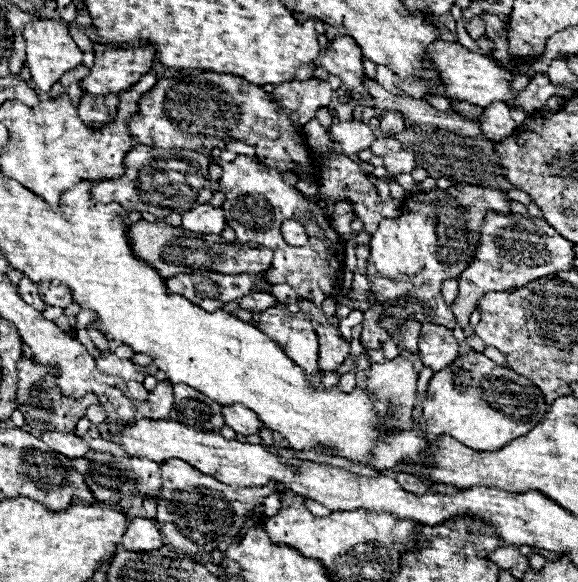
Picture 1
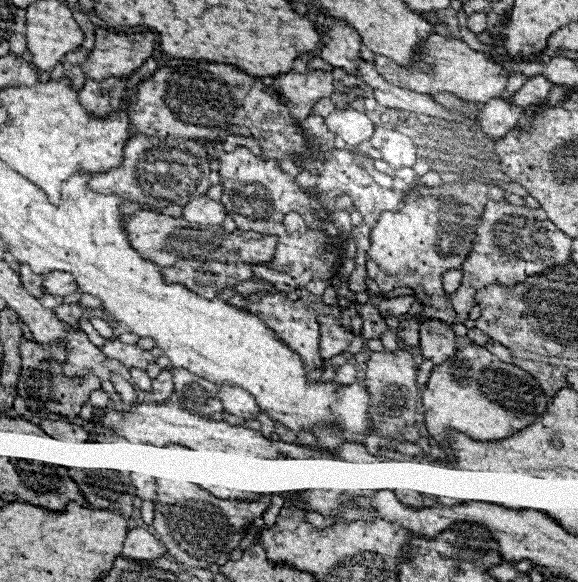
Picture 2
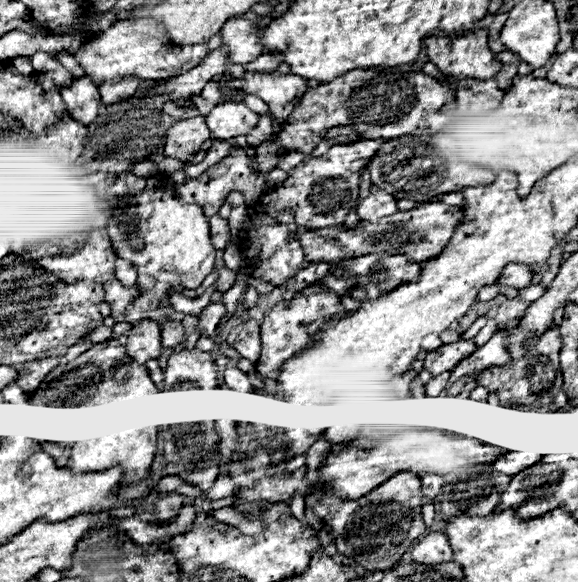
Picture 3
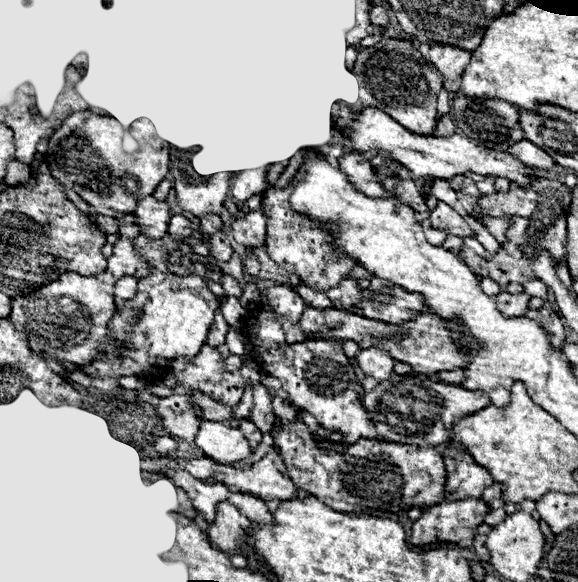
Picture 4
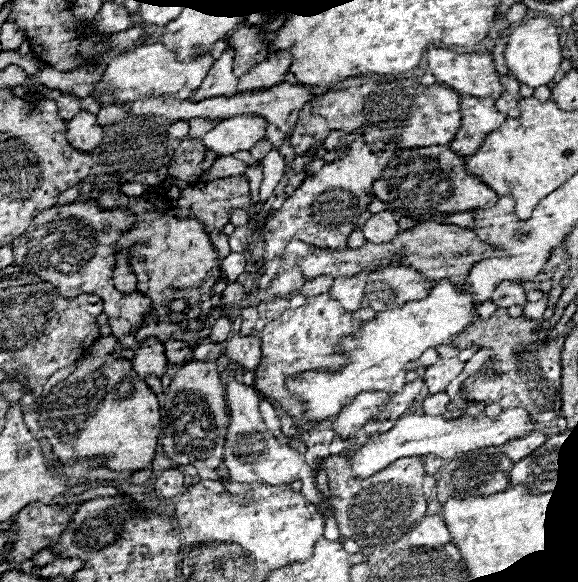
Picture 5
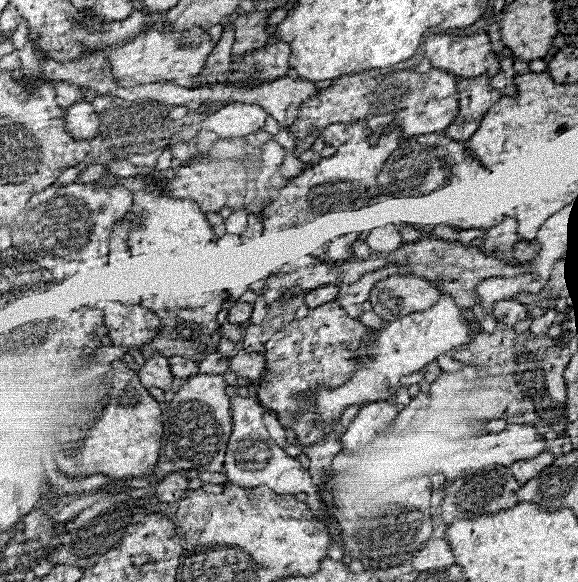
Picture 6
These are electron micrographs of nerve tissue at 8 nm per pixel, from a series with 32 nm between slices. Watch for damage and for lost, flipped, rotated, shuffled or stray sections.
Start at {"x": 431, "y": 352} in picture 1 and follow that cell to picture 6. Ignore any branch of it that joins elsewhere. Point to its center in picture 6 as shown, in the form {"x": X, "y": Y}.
{"x": 156, "y": 375}

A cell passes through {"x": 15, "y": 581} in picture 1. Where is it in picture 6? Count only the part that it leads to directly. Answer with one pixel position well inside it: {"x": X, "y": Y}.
{"x": 537, "y": 565}

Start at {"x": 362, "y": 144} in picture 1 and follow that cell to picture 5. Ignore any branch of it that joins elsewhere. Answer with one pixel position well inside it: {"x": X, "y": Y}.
{"x": 235, "y": 134}

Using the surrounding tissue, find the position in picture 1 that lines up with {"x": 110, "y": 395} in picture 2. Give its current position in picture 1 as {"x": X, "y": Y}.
{"x": 108, "y": 409}

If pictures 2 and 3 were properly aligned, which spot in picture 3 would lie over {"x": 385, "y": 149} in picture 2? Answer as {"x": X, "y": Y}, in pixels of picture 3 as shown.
{"x": 193, "y": 139}

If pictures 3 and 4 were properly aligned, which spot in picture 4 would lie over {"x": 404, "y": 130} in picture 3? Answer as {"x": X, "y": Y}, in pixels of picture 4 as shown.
{"x": 394, "y": 449}

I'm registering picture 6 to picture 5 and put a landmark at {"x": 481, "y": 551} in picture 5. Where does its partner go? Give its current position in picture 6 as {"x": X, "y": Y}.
{"x": 486, "y": 572}

